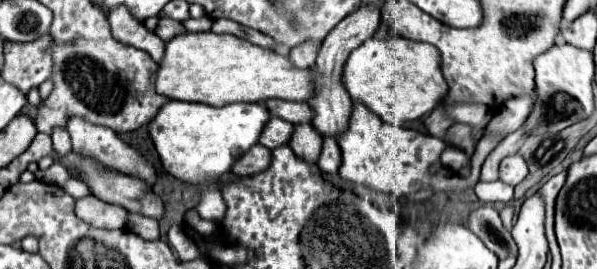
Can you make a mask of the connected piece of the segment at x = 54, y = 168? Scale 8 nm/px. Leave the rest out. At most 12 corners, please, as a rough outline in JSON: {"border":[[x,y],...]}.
{"border":[[53,163],[45,171],[37,171],[39,181],[63,185],[69,179],[61,163]]}

